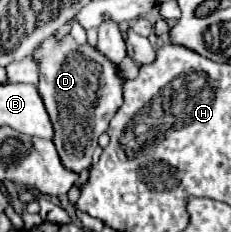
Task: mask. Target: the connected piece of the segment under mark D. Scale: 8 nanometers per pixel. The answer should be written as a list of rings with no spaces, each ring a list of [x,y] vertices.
[[[55,35],[47,37],[45,41],[39,43],[39,47],[33,51],[33,61],[39,67],[39,83],[37,91],[45,103],[47,115],[53,125],[53,143],[59,151],[59,157],[63,159],[63,165],[71,171],[83,171],[91,167],[91,155],[97,147],[97,139],[101,133],[107,131],[109,121],[113,119],[115,111],[123,105],[123,83],[127,79],[121,77],[121,69],[117,63],[109,61],[101,51],[91,47],[89,43],[83,43],[81,47],[75,43],[71,35],[65,35],[57,39]]]

